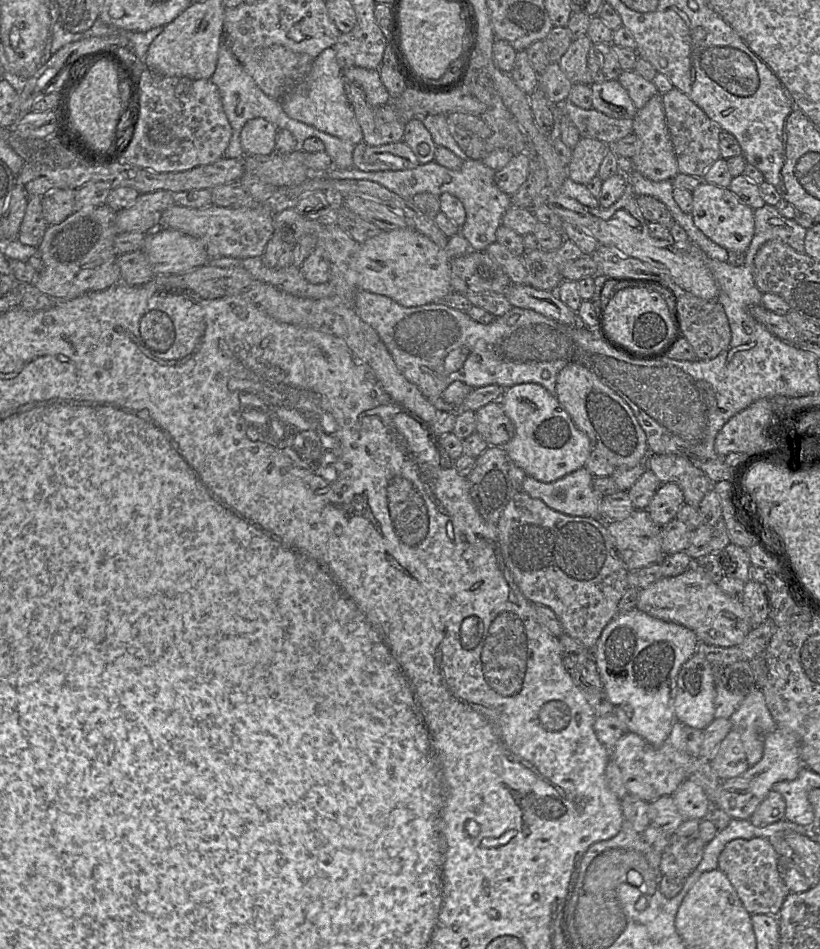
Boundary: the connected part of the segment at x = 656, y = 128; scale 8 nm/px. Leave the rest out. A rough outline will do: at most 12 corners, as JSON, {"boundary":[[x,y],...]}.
{"boundary":[[662,94],[633,119],[633,169],[655,182],[679,170]]}

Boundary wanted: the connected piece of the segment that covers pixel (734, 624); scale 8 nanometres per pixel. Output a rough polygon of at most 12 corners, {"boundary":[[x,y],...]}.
{"boundary":[[696,567],[641,589],[636,608],[700,643],[739,645],[742,601]]}

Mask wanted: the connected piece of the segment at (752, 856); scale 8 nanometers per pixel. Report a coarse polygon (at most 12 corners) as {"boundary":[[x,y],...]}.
{"boundary":[[758,837],[732,840],[717,869],[751,915],[777,916],[789,893],[779,855]]}

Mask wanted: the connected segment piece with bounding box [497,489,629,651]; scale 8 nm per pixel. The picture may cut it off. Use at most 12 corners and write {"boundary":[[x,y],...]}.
{"boundary":[[520,489],[500,515],[523,595],[593,651],[629,571],[604,521]]}

